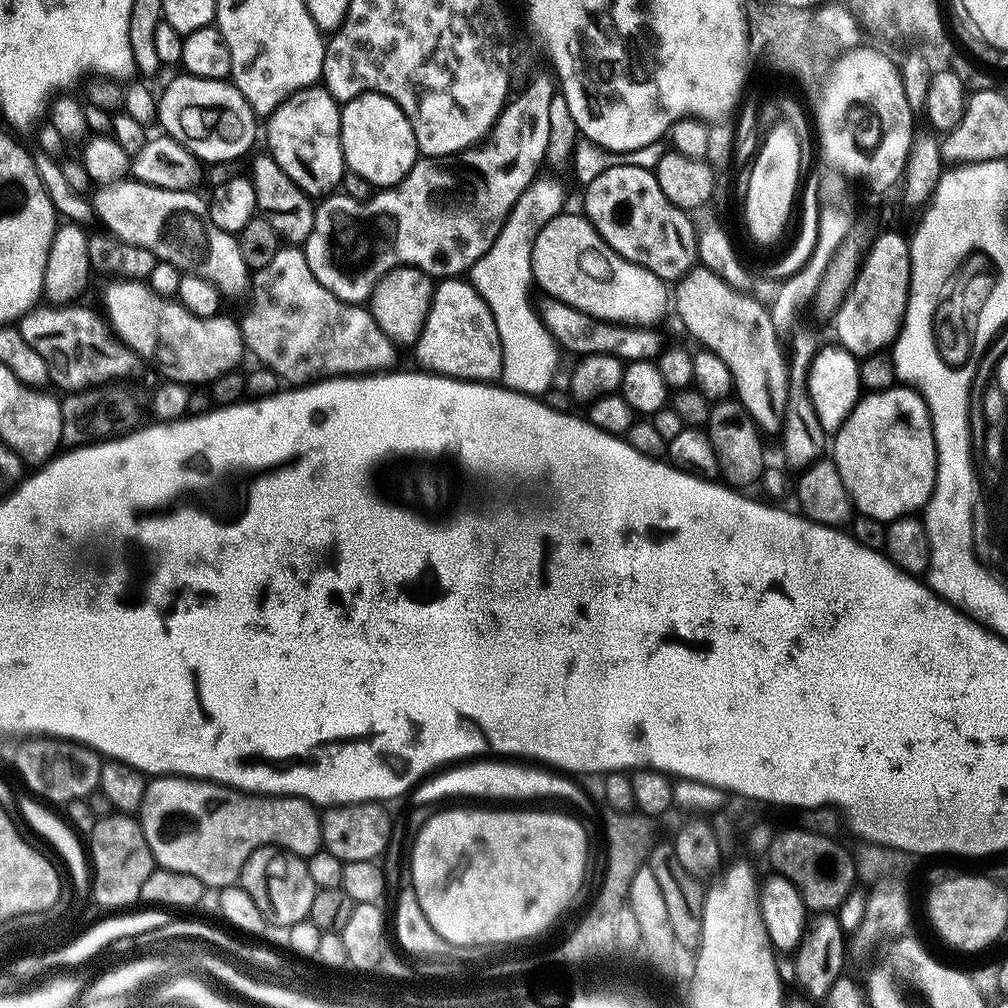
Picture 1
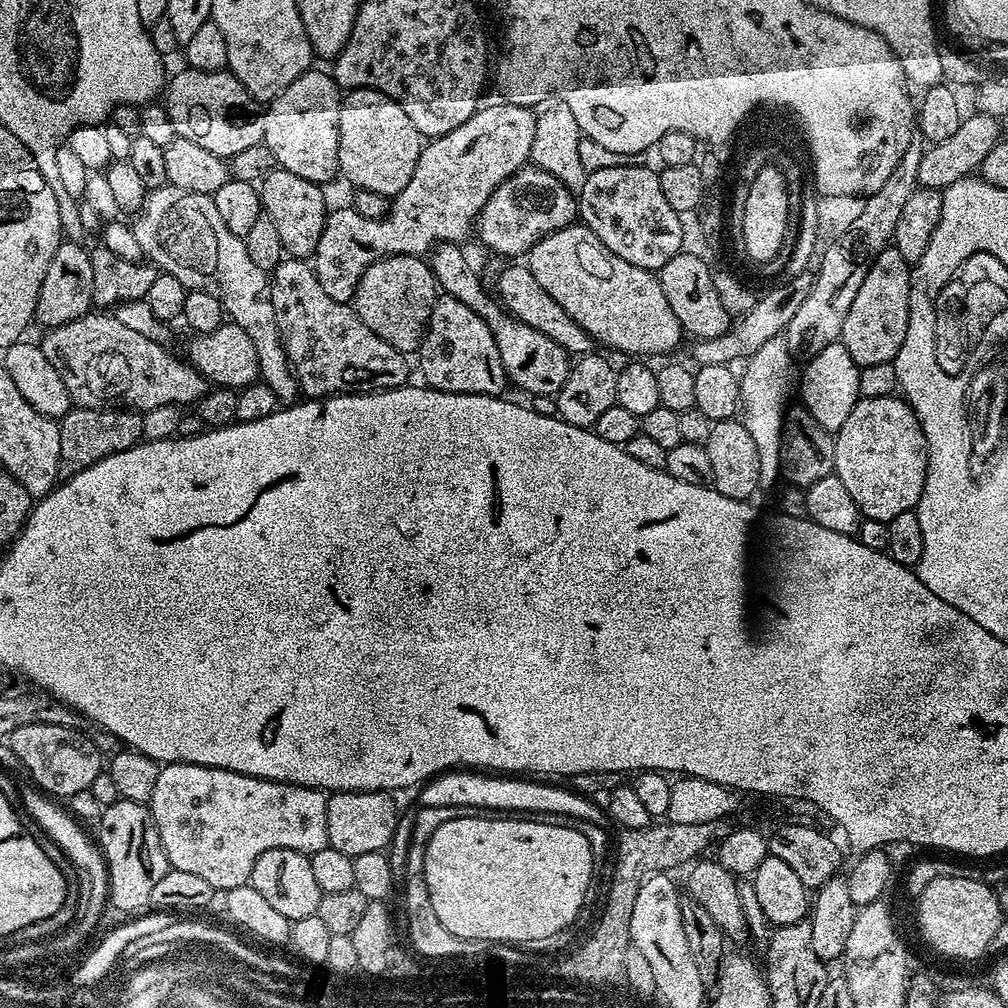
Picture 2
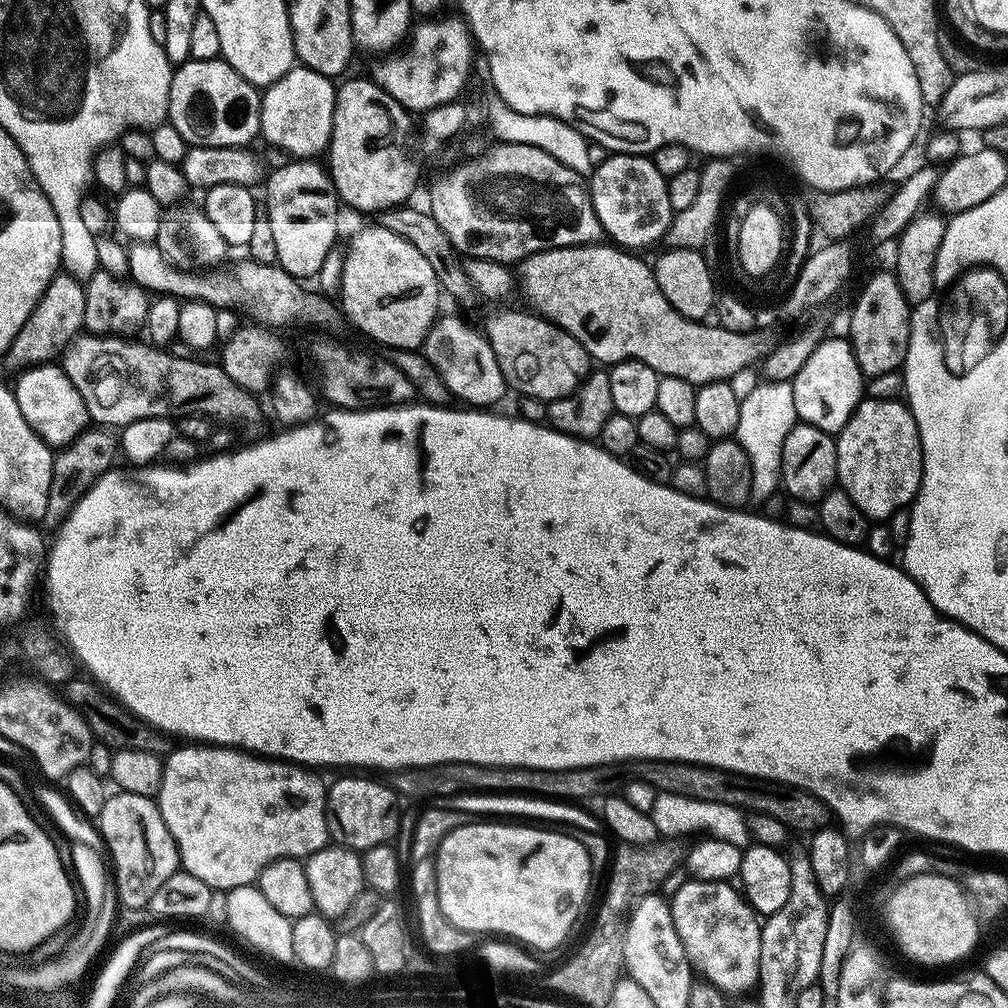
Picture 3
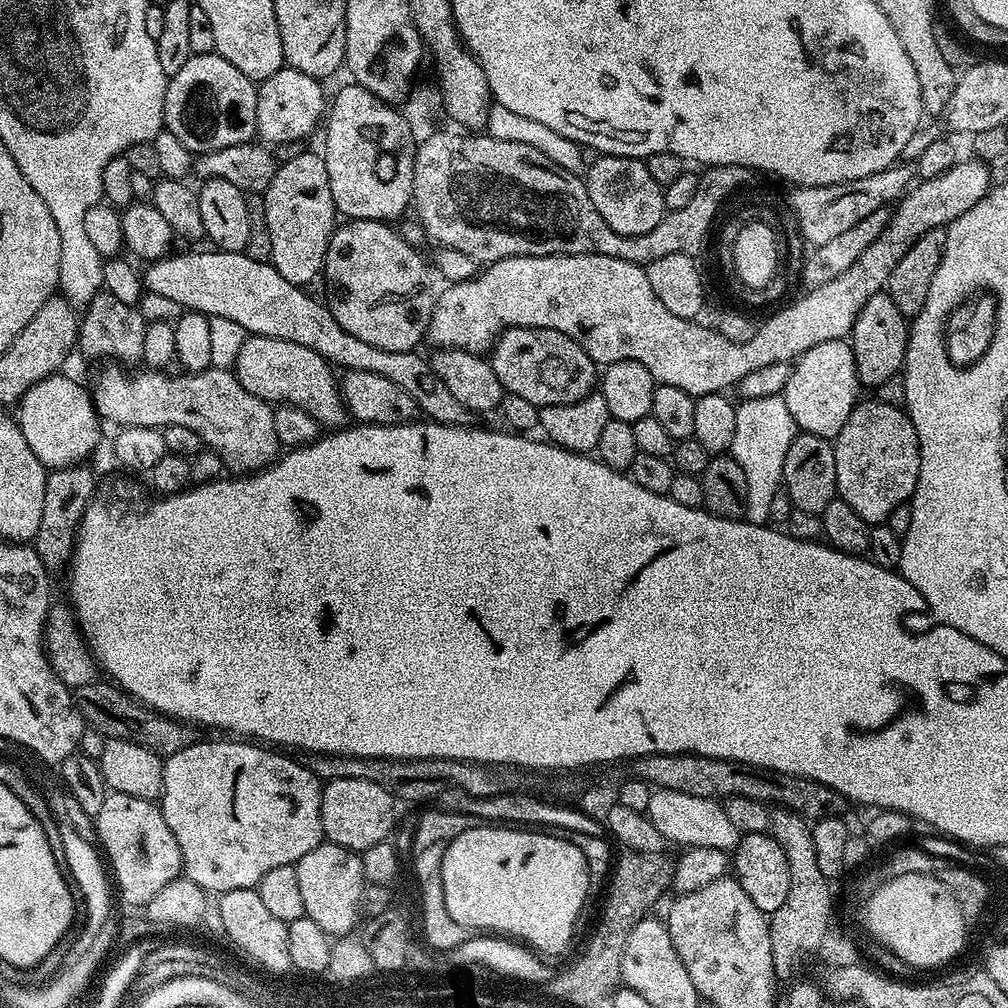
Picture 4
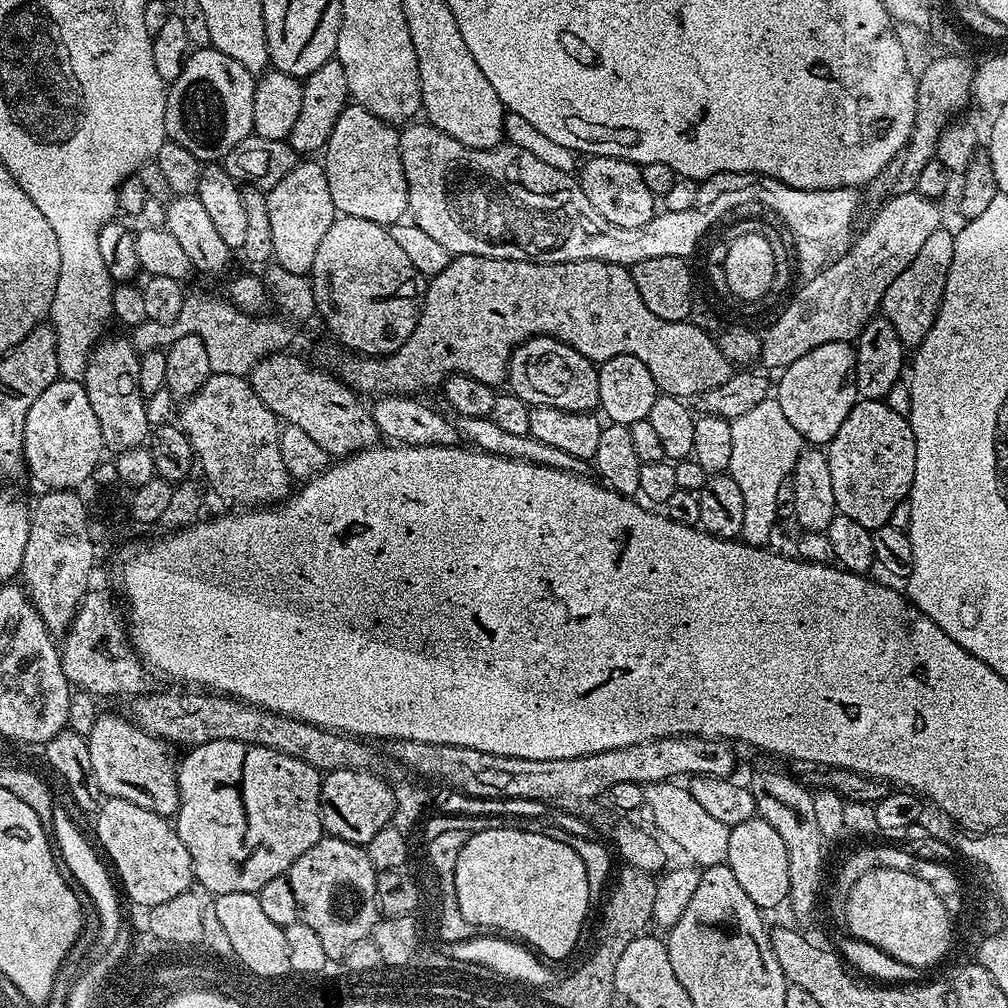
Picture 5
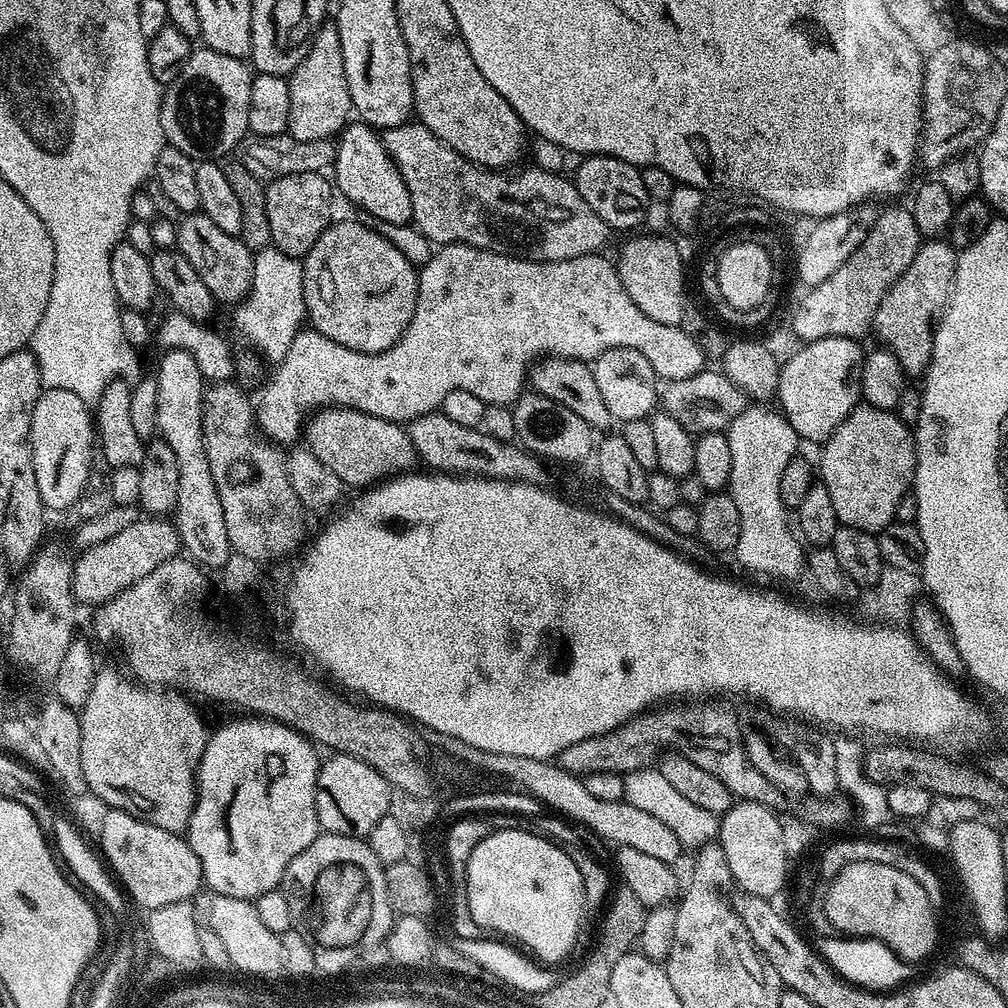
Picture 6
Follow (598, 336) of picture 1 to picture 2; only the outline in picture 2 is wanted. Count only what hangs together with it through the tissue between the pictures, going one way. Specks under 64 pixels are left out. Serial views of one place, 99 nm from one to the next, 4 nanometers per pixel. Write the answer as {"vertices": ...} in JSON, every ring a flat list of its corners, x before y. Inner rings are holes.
{"vertices":[[527,263,509,264,512,265,502,269,500,277,496,280,495,295,502,303,504,311,526,326,538,330,538,334,546,334,546,338,554,338,554,342,558,342,558,346,562,346,570,354,591,353,594,348,592,336,586,334,586,330,582,330,582,326,578,326,578,322,574,322,574,318,570,318,570,314,566,314,566,310,562,310,562,306,558,306,558,302,550,298,550,294,546,294,546,290,542,290,542,286,538,286,538,278,534,278]]}

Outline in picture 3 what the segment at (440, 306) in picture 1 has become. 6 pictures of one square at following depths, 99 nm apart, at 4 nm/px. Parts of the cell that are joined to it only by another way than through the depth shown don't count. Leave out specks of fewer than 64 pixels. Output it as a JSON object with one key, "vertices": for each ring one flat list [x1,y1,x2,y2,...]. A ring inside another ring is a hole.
{"vertices":[[441,315,432,324,428,336,424,339,422,355,428,359,430,366,438,372,438,378,448,388,449,397,458,399,465,405,477,410,488,410,503,398,509,386,504,381,498,358,484,337,479,327,471,328,460,316]]}

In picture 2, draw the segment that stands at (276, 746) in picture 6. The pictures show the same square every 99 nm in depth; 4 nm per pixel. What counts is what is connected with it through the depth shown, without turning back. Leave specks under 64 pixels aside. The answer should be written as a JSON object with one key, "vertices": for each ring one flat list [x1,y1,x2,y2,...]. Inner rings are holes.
{"vertices":[[165,764,158,774,150,807,169,865,198,874,198,878,210,882,212,889,237,888,249,883,258,854,266,854,266,850,285,848,311,854,328,847,328,796,321,789,301,784,283,784,197,764]]}

